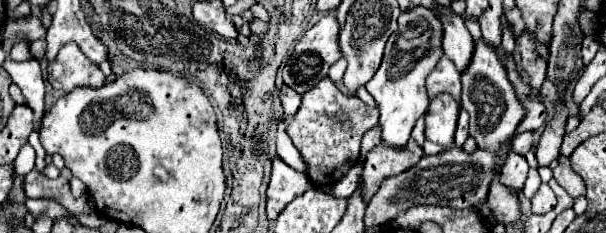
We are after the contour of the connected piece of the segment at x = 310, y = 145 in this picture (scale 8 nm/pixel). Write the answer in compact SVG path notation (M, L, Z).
M330 78L320 80L314 88L304 94L298 112L290 118L286 128L294 146L304 156L310 172L310 180L316 186L336 184L346 172L360 160L360 142L366 130L378 122L378 110L368 108L356 96L344 96Z

